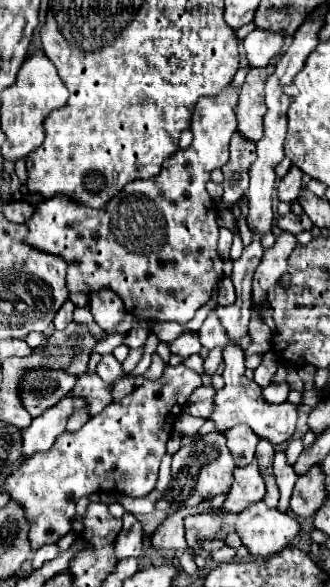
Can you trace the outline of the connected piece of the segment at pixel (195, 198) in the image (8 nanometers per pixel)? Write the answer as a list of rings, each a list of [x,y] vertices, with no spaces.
[[[230,84],[216,96],[202,96],[194,108],[192,134],[194,140],[188,150],[178,150],[162,164],[162,172],[148,180],[134,180],[126,184],[102,208],[82,206],[70,198],[52,196],[36,206],[30,218],[30,234],[26,242],[36,250],[58,254],[68,262],[66,284],[72,292],[100,290],[110,286],[124,302],[126,310],[136,320],[168,320],[186,324],[194,312],[210,300],[212,288],[222,280],[222,258],[218,256],[218,212],[216,202],[206,192],[206,182],[214,168],[228,162],[228,142],[236,130],[234,106],[238,104],[238,90]]]

